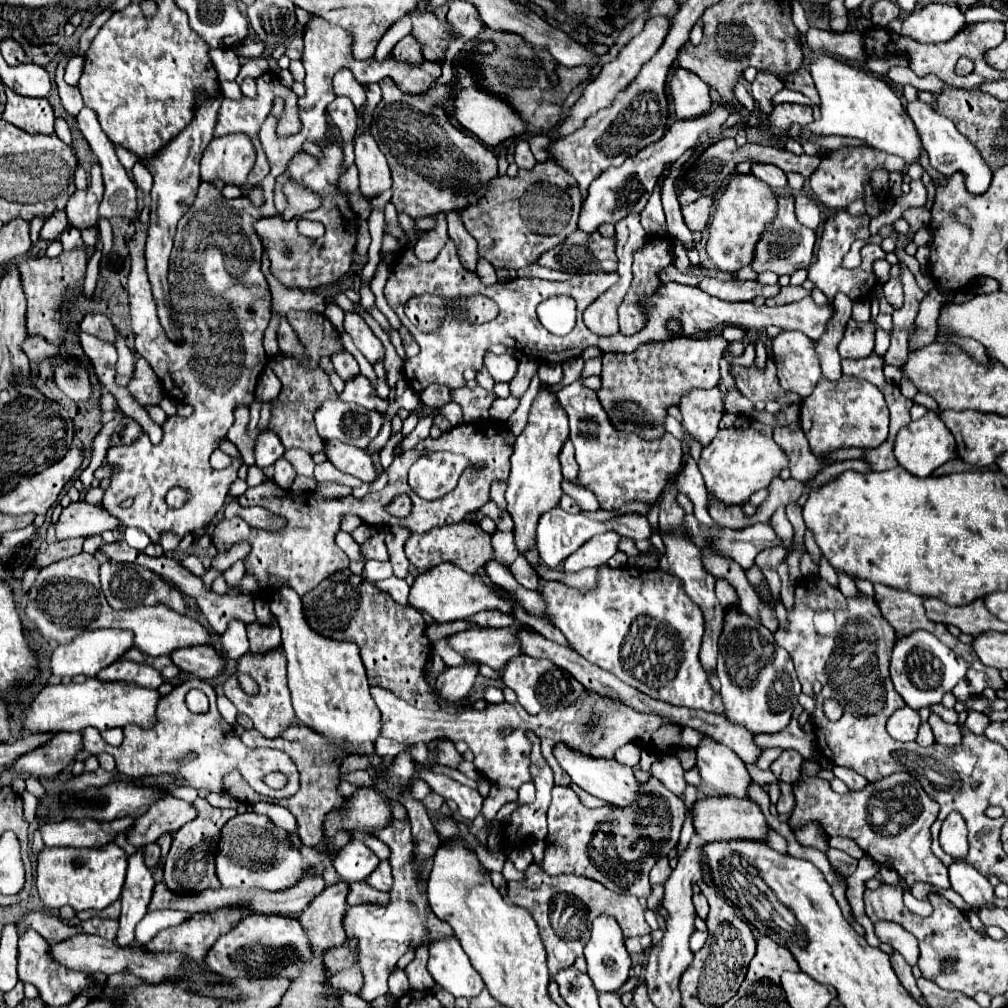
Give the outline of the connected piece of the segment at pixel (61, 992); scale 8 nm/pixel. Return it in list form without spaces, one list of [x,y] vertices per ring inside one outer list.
[[[26,930],[26,934],[20,936],[20,958],[18,958],[18,976],[22,982],[32,982],[38,990],[40,990],[40,998],[42,1002],[46,1002],[48,1006],[68,1006],[76,996],[86,994],[88,1000],[94,998],[102,998],[104,996],[104,988],[106,988],[106,980],[96,980],[94,976],[86,974],[86,972],[76,972],[76,970],[68,970],[66,966],[54,962],[54,958],[50,956],[50,946],[48,942],[34,930]]]

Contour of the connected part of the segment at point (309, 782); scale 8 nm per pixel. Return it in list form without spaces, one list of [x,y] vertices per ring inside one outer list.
[[[296,719],[292,722],[280,736],[276,738],[264,738],[258,730],[250,728],[244,730],[244,734],[240,736],[242,742],[250,748],[258,748],[258,746],[266,746],[266,748],[276,748],[286,752],[290,758],[294,758],[294,764],[300,772],[300,790],[286,800],[278,800],[280,804],[284,804],[284,808],[288,808],[296,820],[298,820],[298,834],[302,838],[302,842],[306,846],[328,846],[330,850],[340,848],[348,842],[348,834],[344,830],[340,830],[336,836],[328,838],[326,830],[324,830],[324,818],[326,814],[330,814],[332,810],[338,810],[338,806],[342,806],[344,796],[338,792],[338,782],[340,782],[340,762],[346,754],[342,754],[342,750],[334,750],[334,746],[330,746],[328,742],[324,742],[324,736],[310,730],[300,720]]]

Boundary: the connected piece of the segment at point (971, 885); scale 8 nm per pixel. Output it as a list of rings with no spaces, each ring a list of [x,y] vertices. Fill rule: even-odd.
[[[954,862],[948,868],[952,890],[956,890],[970,906],[992,908],[994,886],[988,882],[986,876],[982,876],[978,870],[974,870],[974,866],[966,862]]]

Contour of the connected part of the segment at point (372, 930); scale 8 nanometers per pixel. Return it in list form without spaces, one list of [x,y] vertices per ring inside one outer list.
[[[392,818],[386,828],[374,830],[374,836],[380,838],[390,848],[390,866],[392,866],[392,876],[394,876],[394,884],[388,892],[390,902],[386,906],[382,904],[352,906],[344,918],[346,934],[356,936],[360,944],[358,966],[364,974],[364,986],[360,990],[360,998],[368,1002],[388,994],[388,972],[390,968],[396,966],[396,962],[406,952],[416,950],[422,944],[430,944],[436,938],[452,936],[450,924],[444,924],[432,914],[430,906],[426,904],[424,888],[418,884],[418,880],[426,880],[428,868],[432,868],[432,858],[424,860],[420,870],[414,866],[414,840],[410,832],[410,820]]]

